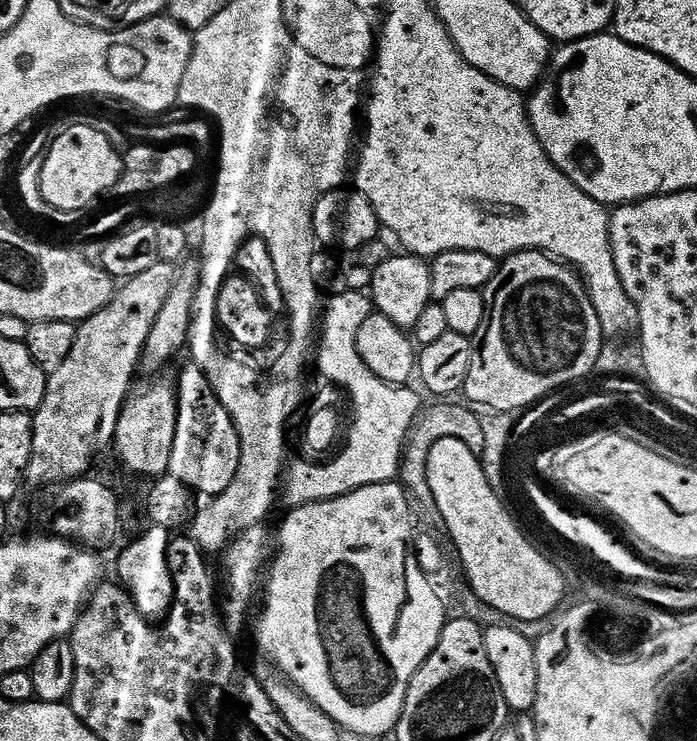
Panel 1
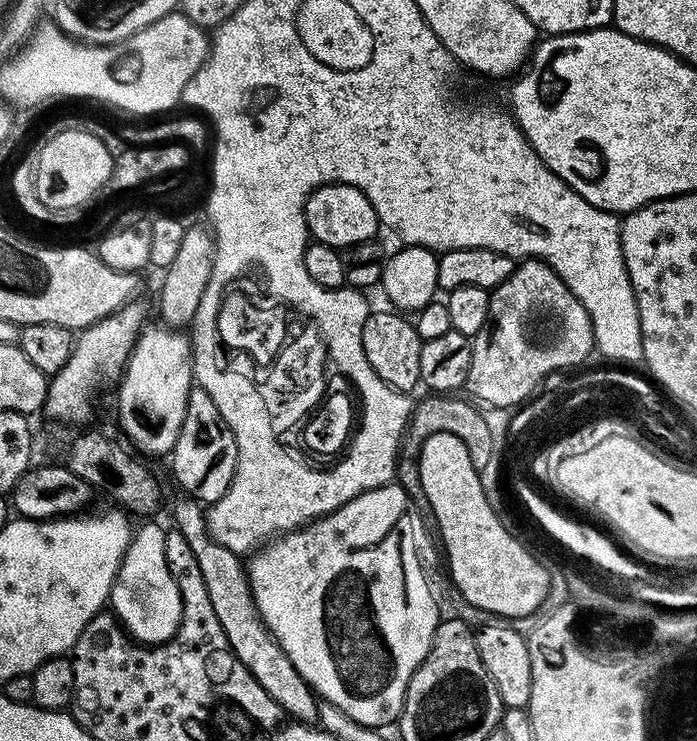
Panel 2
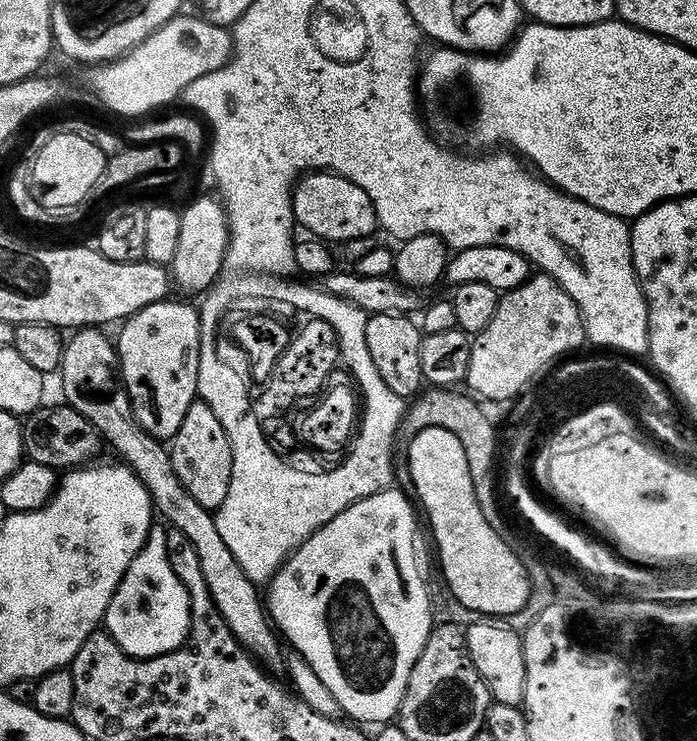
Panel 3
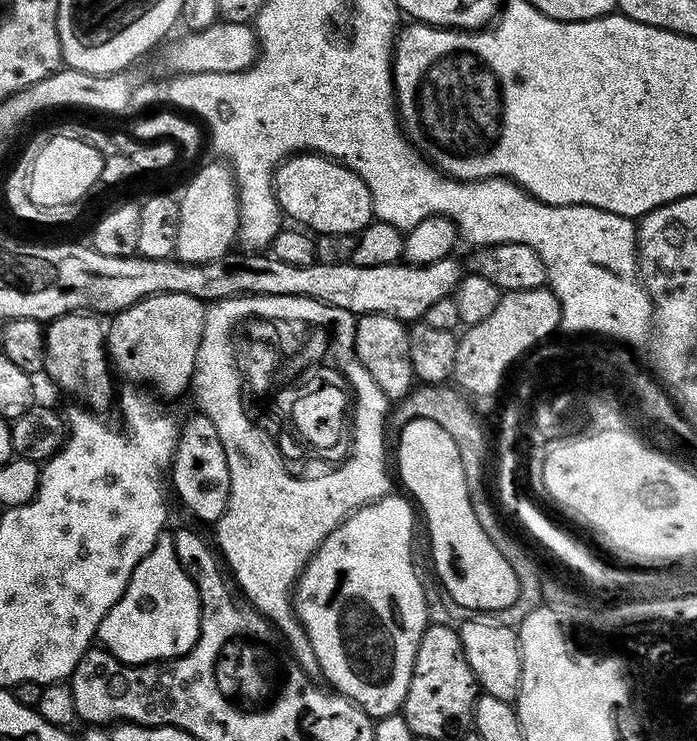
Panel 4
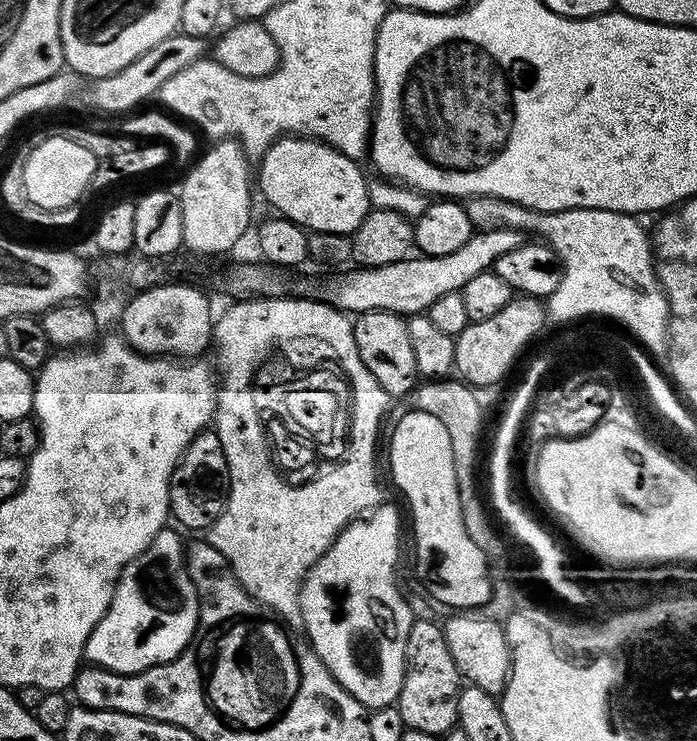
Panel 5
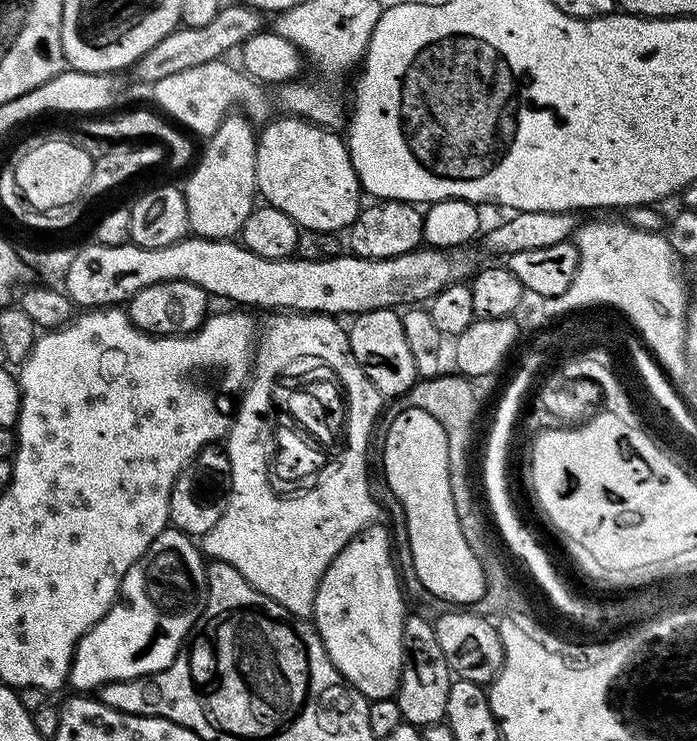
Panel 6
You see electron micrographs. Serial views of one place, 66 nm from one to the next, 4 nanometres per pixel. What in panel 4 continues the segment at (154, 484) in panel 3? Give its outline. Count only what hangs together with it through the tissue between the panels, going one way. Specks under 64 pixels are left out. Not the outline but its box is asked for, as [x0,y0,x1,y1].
[44,312,118,414]

